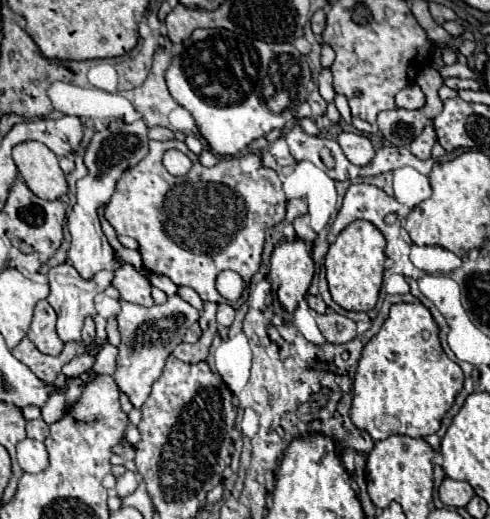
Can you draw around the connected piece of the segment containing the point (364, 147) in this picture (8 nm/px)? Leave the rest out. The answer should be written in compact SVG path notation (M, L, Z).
M339 132L337 142L339 142L339 146L343 148L347 160L353 162L353 164L357 164L357 166L369 164L369 162L373 160L373 156L375 156L373 144L371 144L369 138L363 136L363 134L355 134L355 132Z

